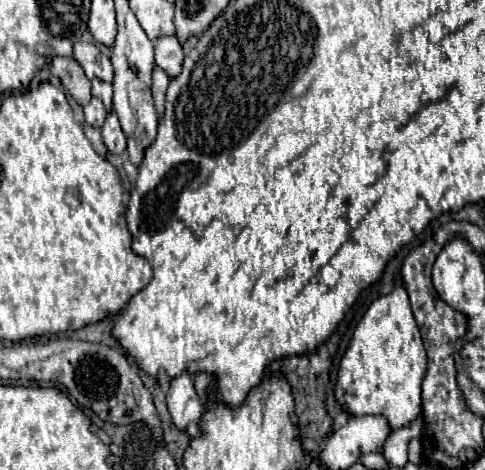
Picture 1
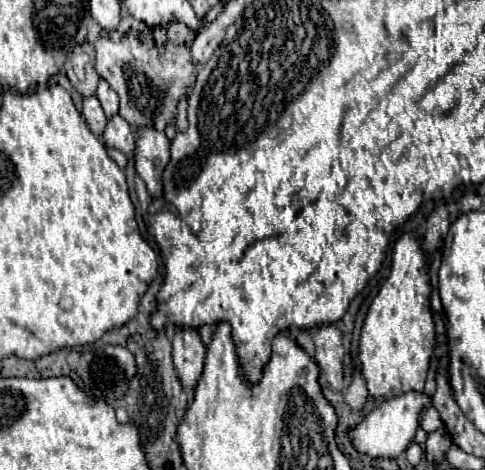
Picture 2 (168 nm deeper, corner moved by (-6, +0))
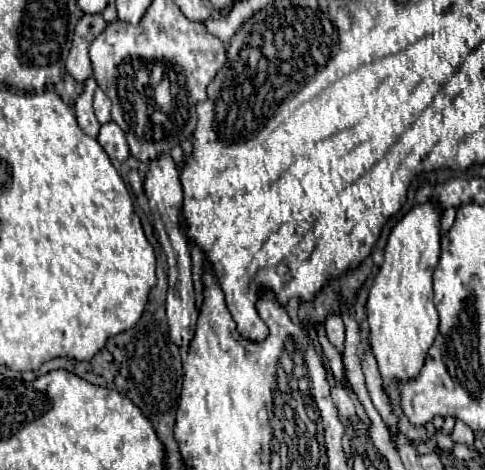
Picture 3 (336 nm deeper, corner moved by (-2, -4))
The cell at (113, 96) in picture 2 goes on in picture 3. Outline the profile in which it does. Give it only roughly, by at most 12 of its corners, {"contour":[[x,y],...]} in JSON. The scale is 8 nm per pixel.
{"contour":[[102,89],[94,93],[94,113],[100,123],[110,121],[110,99]]}

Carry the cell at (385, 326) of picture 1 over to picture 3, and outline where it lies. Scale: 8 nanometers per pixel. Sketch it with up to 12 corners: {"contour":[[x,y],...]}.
{"contour":[[440,203],[394,227],[368,295],[384,379],[418,375],[438,333]]}

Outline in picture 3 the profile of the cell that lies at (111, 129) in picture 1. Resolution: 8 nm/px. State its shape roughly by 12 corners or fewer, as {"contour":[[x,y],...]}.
{"contour":[[114,121],[100,127],[98,143],[112,161],[130,157],[124,131]]}

